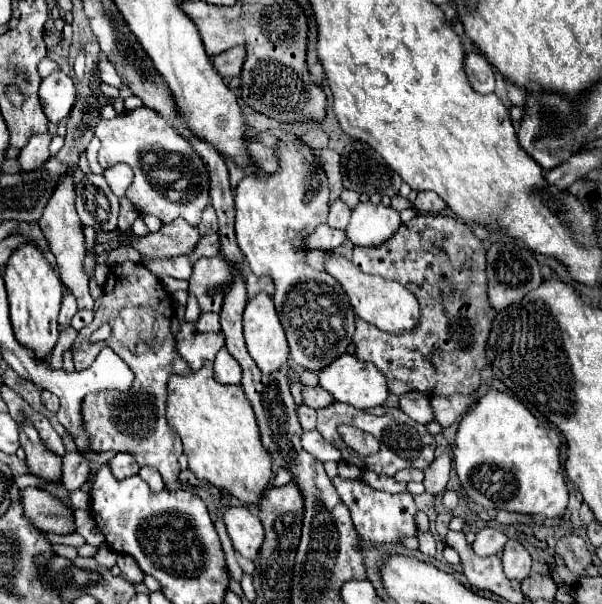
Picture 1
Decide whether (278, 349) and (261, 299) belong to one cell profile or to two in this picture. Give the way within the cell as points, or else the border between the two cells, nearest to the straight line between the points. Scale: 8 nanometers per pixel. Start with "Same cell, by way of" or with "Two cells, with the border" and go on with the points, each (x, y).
Same cell, by way of (266, 324)

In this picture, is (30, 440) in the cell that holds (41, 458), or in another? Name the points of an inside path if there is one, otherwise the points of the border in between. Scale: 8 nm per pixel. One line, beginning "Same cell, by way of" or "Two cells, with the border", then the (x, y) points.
Same cell, by way of (30, 451)

